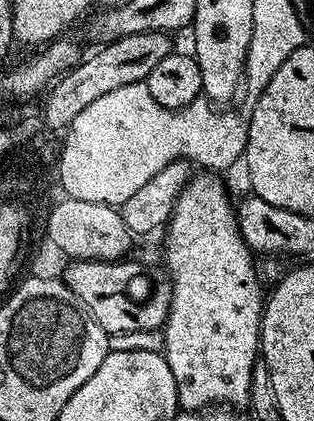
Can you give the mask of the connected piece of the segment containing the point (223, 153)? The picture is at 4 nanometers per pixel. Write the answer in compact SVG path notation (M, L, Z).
M146 82L121 85L121 89L113 89L97 97L93 105L77 113L75 118L79 123L79 199L119 209L141 185L151 181L175 159L188 160L195 165L200 163L200 168L213 173L229 170L238 159L240 162L244 158L247 150L247 119L227 110L231 109L220 109L200 97L181 109L170 111L153 101Z

